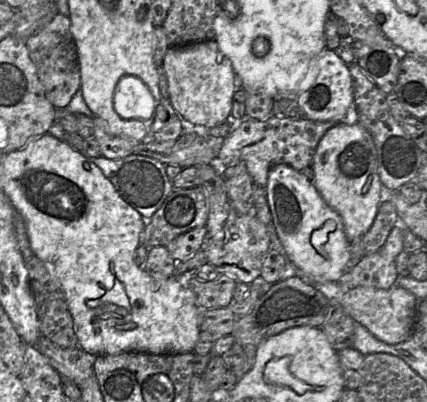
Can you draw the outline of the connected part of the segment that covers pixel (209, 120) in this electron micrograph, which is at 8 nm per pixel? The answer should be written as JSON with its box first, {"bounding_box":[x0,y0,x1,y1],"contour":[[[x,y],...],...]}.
{"bounding_box":[162,39,239,129],"contour":[[[214,39],[169,47],[162,69],[168,80],[169,100],[189,127],[210,129],[228,119],[239,83],[230,59],[220,51]]]}

